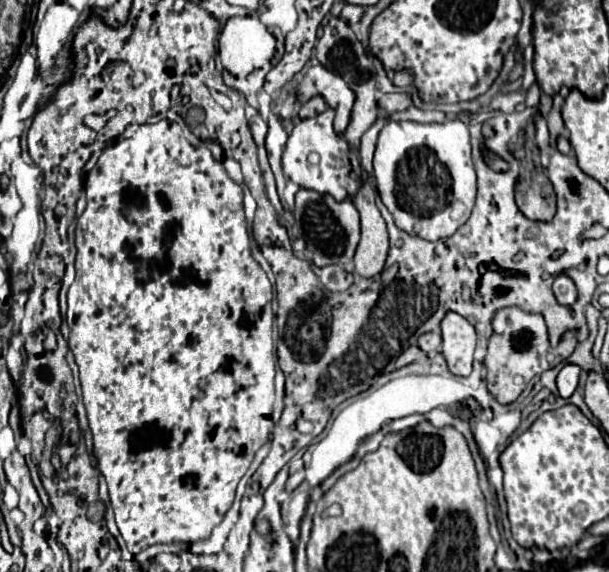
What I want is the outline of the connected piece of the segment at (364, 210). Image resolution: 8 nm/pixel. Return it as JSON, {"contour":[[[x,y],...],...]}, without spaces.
{"contour":[[[365,183],[353,199],[361,215],[361,243],[355,255],[355,273],[361,277],[375,277],[385,269],[385,259],[389,253],[389,235],[385,219],[381,217],[375,205],[375,189],[371,183]]]}

